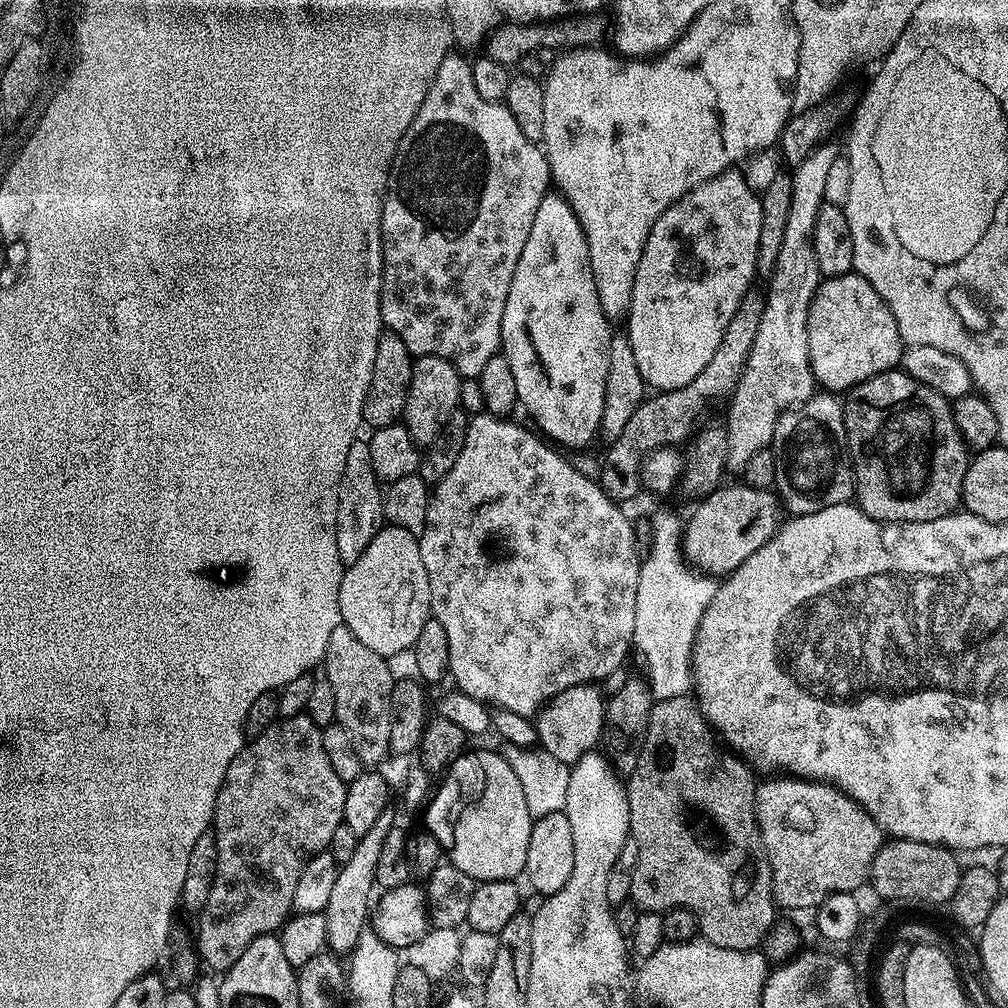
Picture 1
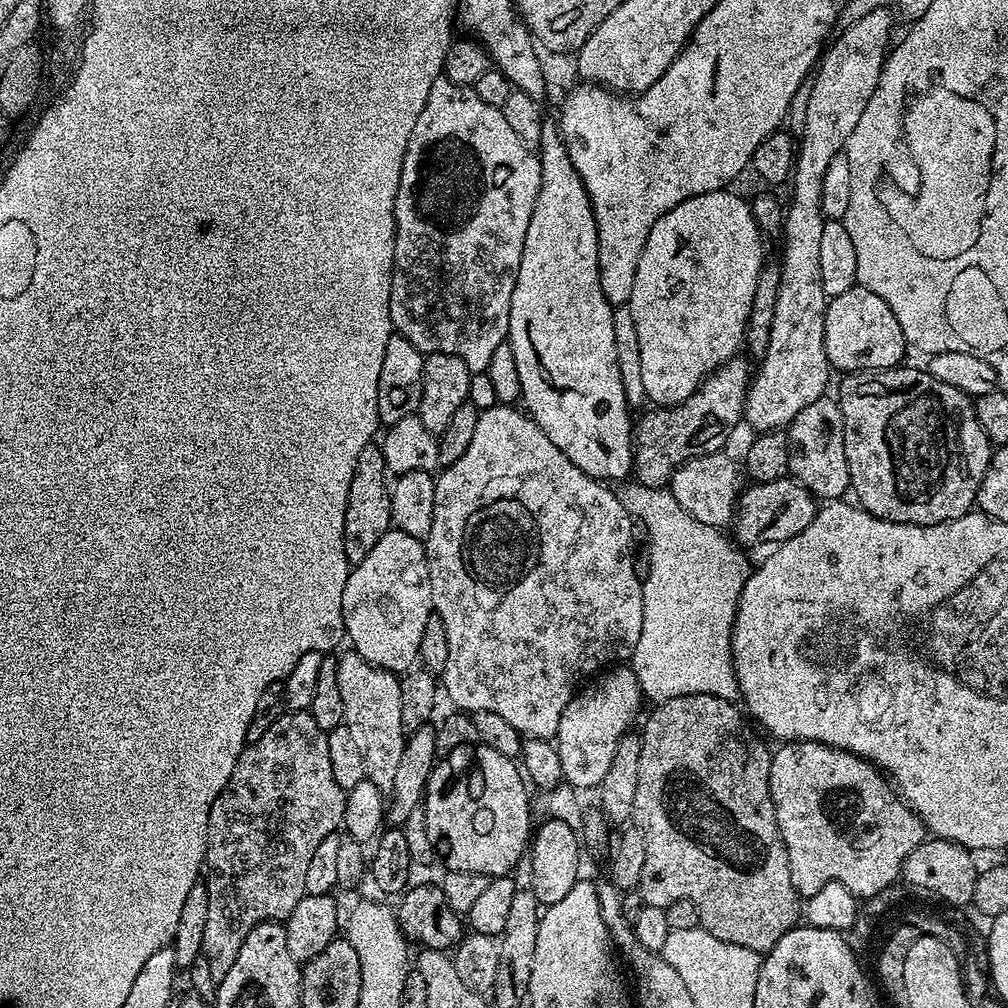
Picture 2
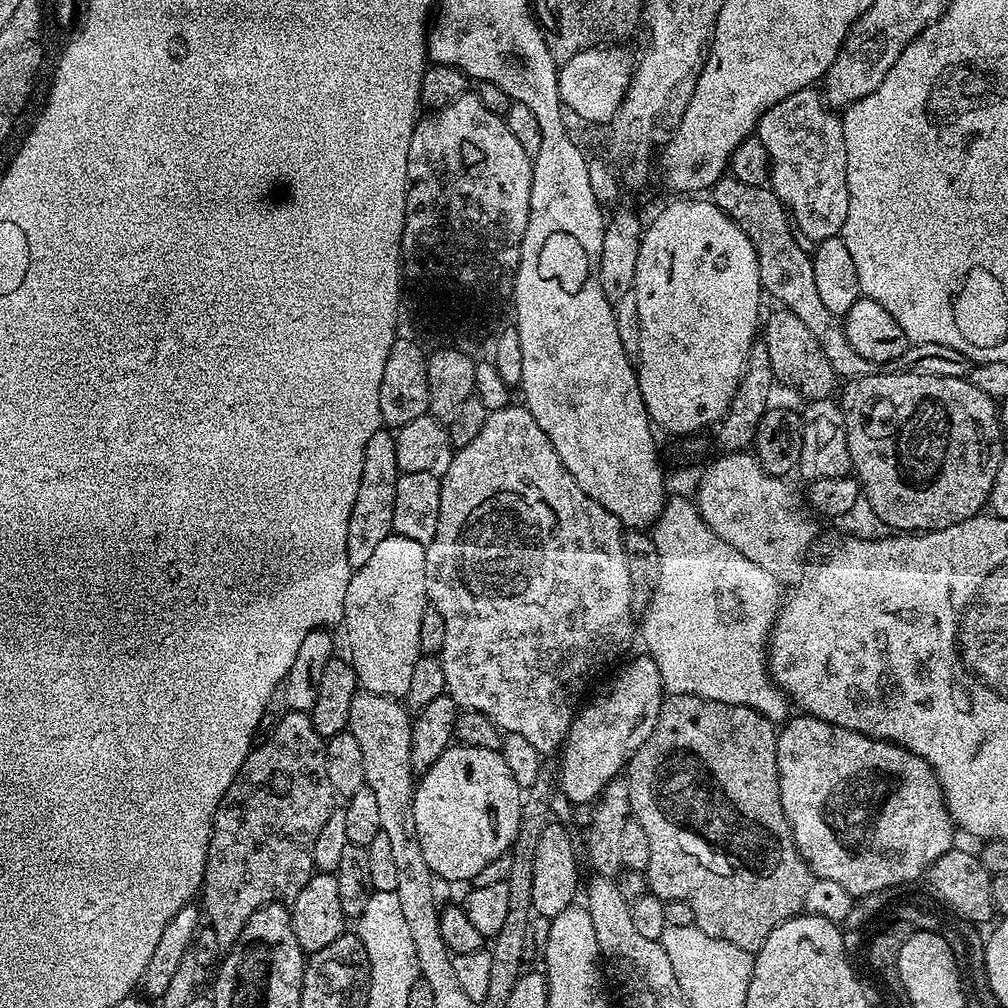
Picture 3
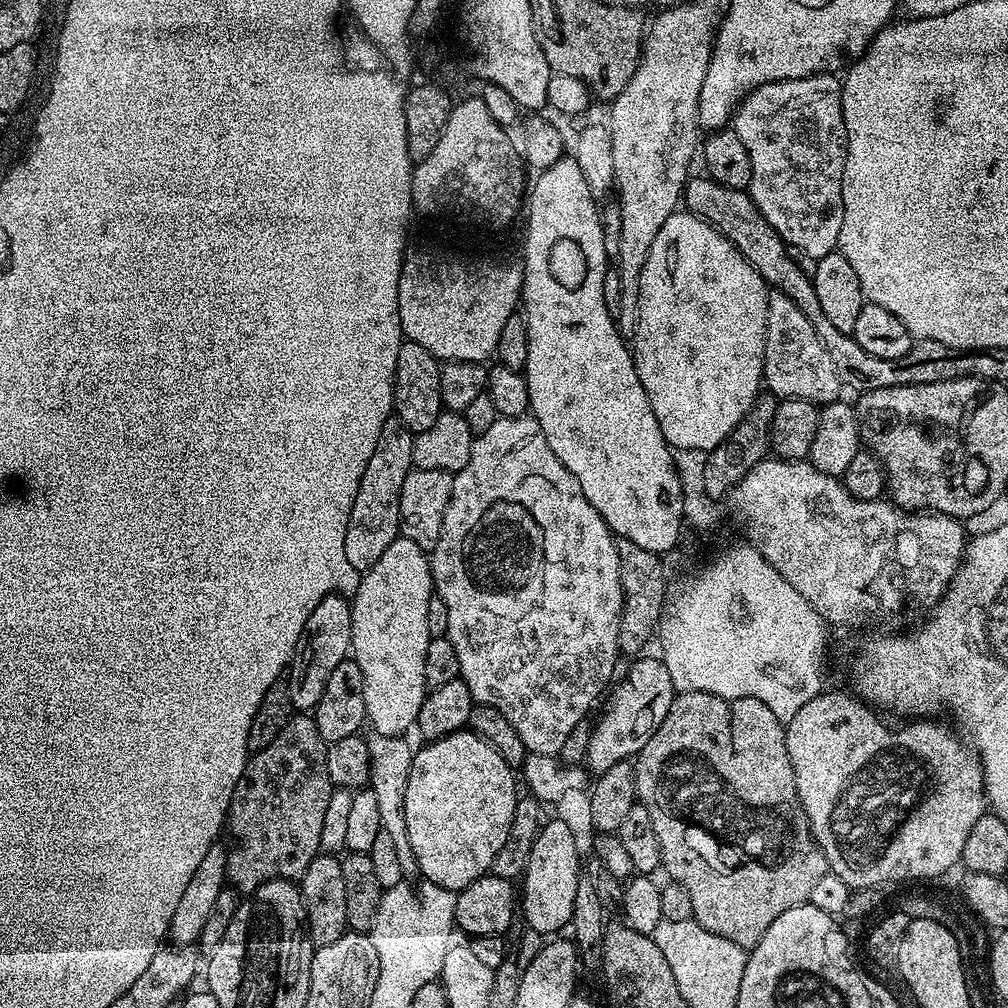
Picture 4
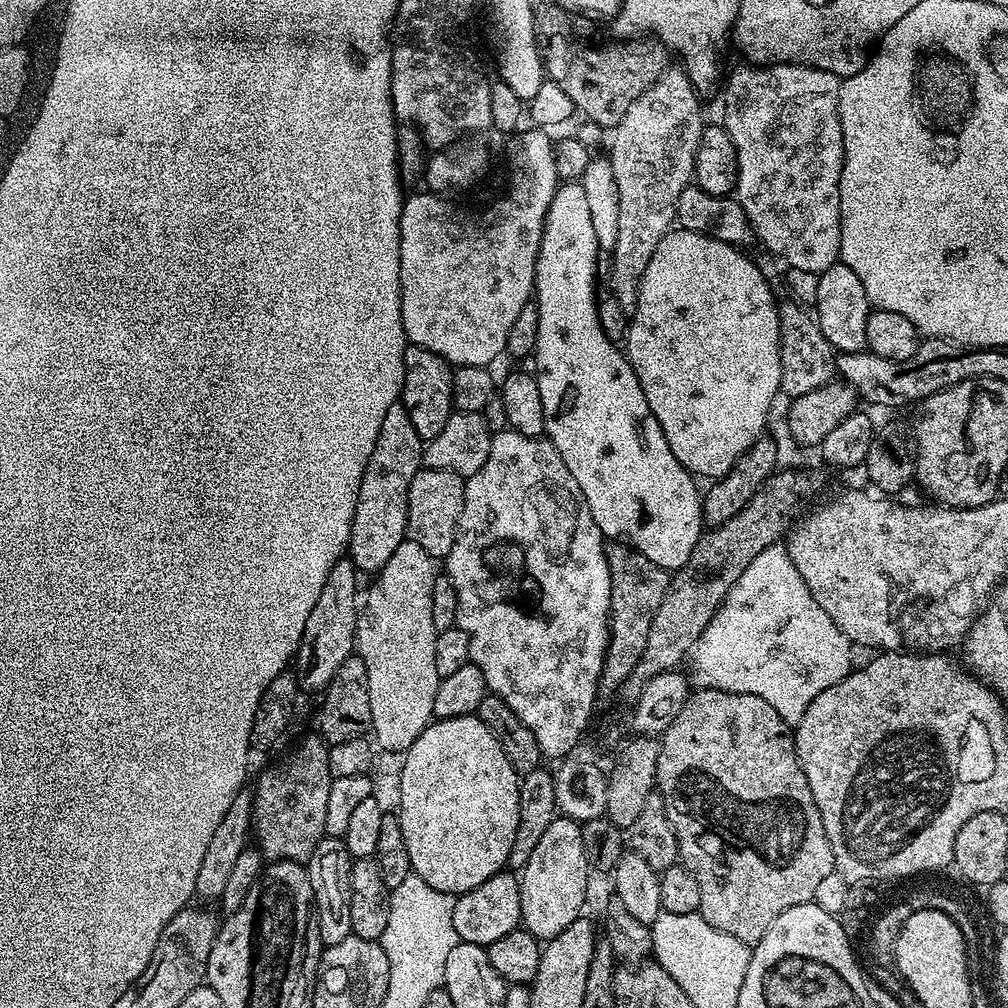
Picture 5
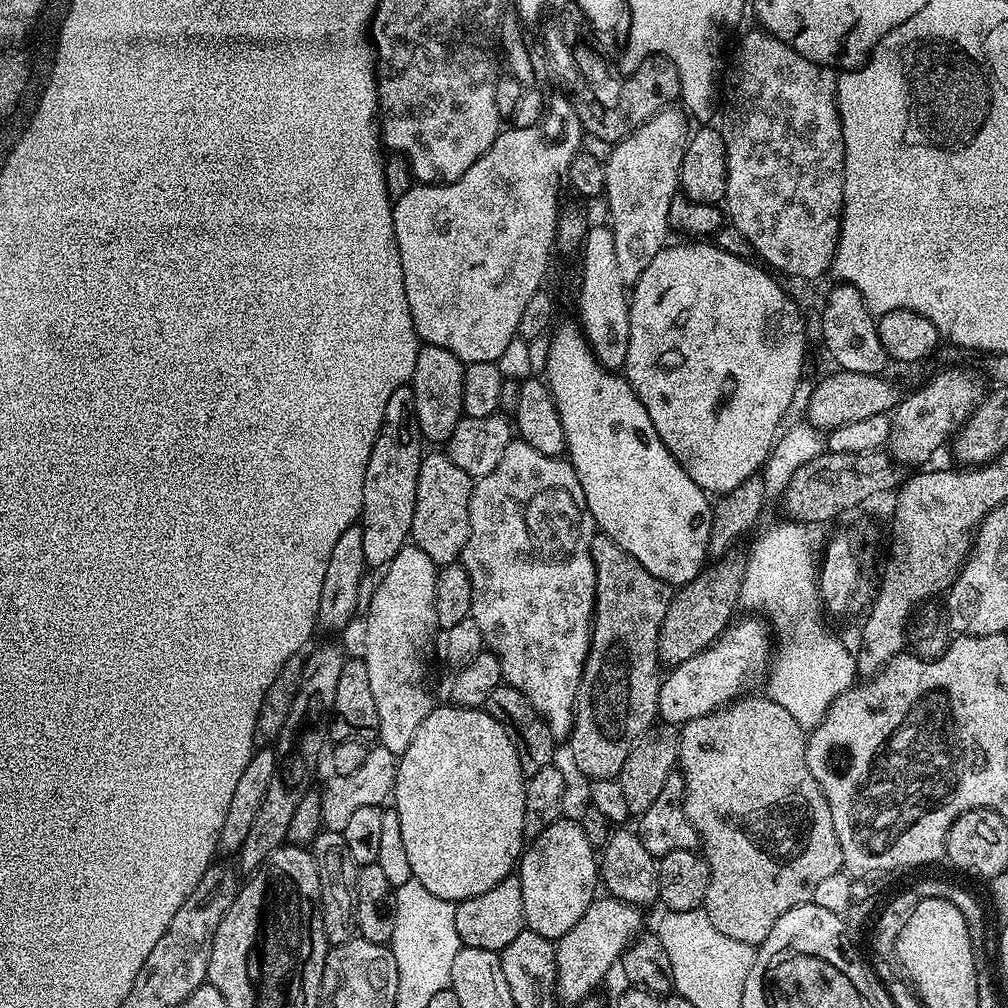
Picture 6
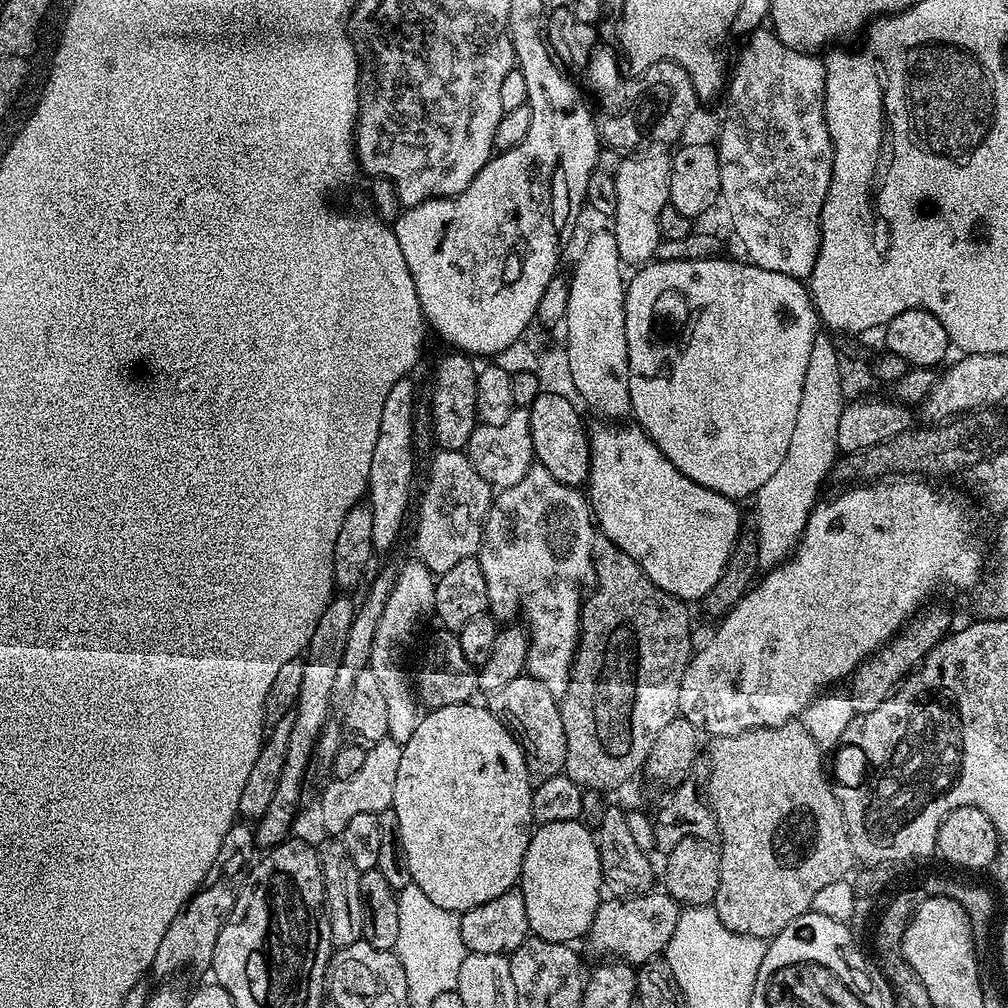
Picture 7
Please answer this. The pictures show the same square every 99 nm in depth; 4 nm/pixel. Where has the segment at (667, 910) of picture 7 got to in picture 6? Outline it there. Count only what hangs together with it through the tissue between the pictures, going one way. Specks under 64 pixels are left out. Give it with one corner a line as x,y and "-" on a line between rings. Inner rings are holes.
600,896
593,900
585,914
555,943
556,964
556,993
557,999
564,1005
578,1006
587,999
596,986
605,978
610,968
614,968
619,961
621,953
627,948
629,942
637,939
643,931
641,912
635,905
624,903
616,897

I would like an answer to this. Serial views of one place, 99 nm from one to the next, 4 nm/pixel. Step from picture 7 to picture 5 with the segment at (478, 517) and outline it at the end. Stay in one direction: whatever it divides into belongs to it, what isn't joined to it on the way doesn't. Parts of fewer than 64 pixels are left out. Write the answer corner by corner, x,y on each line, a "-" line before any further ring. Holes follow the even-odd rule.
421,467
419,472
414,474
408,491
408,530
407,539
418,542
426,554
430,554
433,561
440,562
450,554
450,546
454,546
454,534
458,526
458,518
462,514
462,502
464,501
465,477
454,474
450,470
441,468

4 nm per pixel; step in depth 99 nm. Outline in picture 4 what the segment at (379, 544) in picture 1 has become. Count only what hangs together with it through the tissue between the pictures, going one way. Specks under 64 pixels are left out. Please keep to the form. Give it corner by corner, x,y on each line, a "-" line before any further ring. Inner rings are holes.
399,535
374,566
360,578
358,590
351,597
352,610
352,643
350,656
357,660
362,670
365,686
365,714
371,731
377,735
405,735
407,728
411,729
418,718
418,710
422,710
424,697
430,689
426,682
426,646
430,646
430,622
426,619
430,598
434,594
432,586
432,566
429,553
424,552
410,542
410,538

